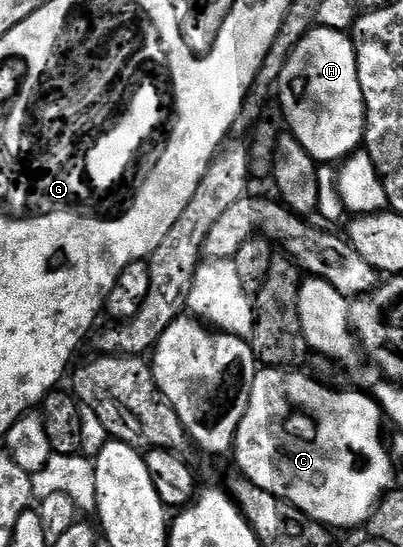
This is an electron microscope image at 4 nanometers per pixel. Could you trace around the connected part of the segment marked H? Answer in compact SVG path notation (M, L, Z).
M315 27L296 43L276 86L280 106L289 132L319 163L338 163L363 144L366 136L366 108L360 91L360 75L356 75L356 51L353 40L340 31Z

